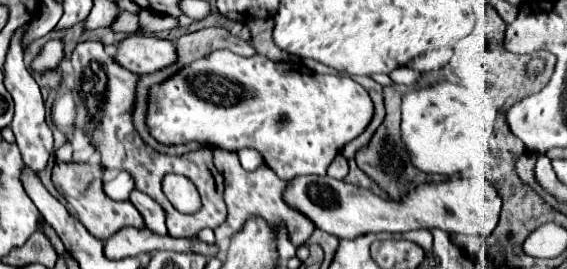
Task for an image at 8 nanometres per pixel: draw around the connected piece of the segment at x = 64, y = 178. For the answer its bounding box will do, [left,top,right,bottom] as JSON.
[52,159,144,239]

